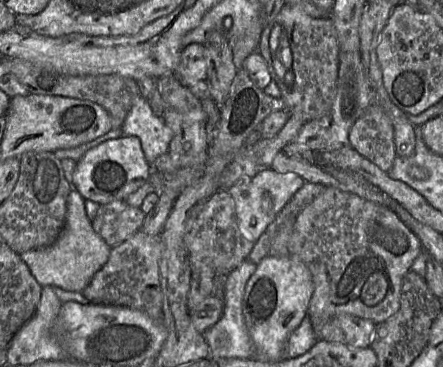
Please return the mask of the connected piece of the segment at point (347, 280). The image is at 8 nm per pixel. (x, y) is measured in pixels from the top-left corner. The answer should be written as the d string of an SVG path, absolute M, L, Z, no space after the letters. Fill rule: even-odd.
M327 186L311 204L296 216L288 243L290 255L303 262L310 270L314 291L308 314L316 337L321 328L340 314L350 314L379 324L400 308L402 279L414 260L422 253L419 238L391 209L362 197Z

